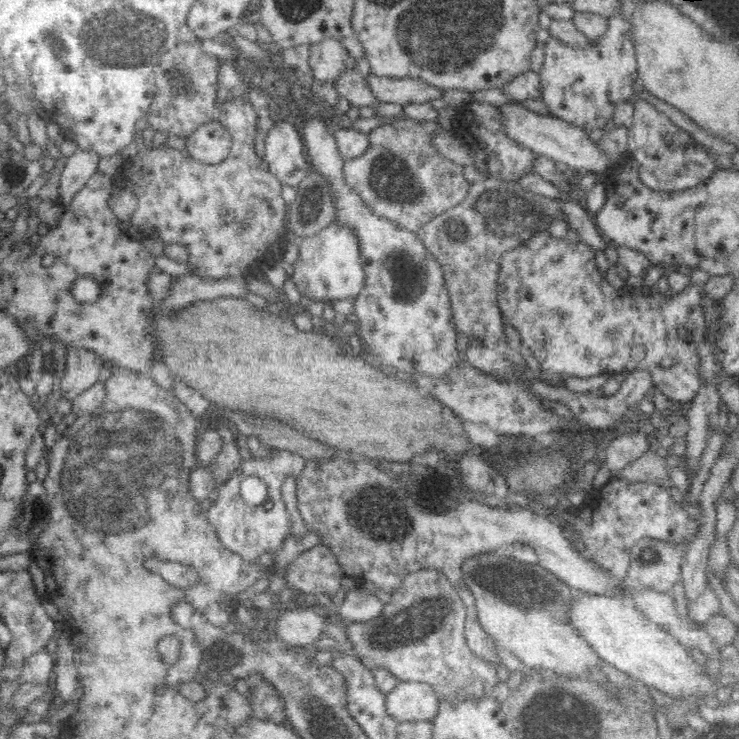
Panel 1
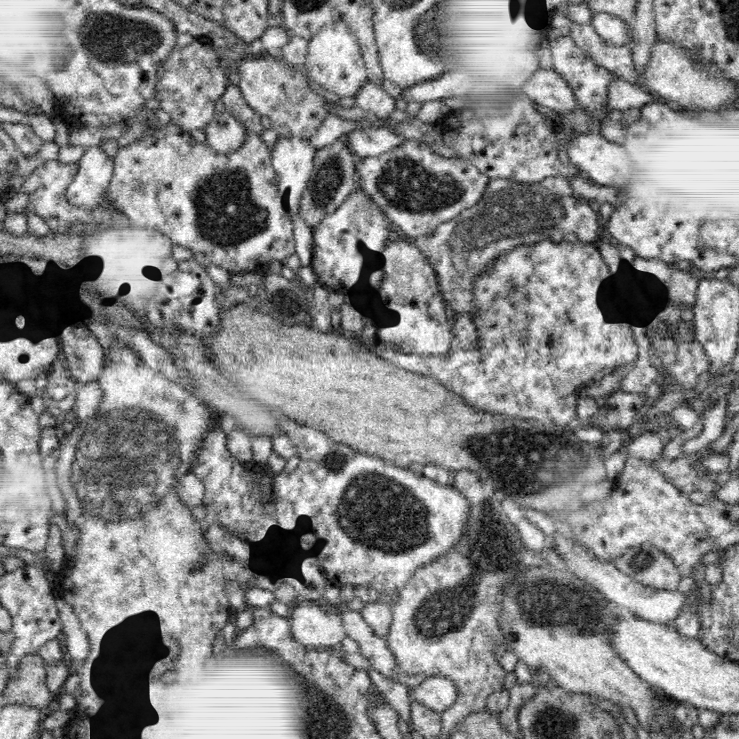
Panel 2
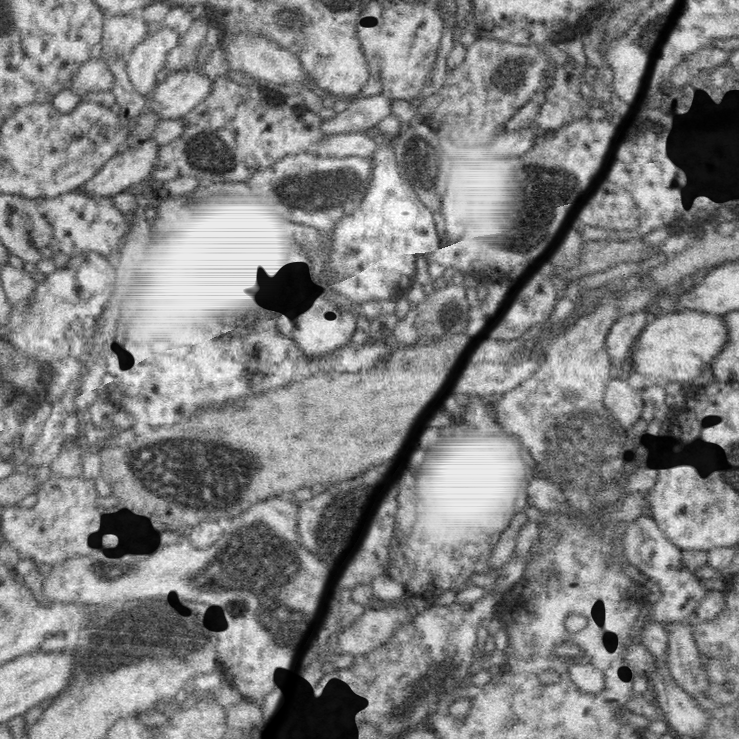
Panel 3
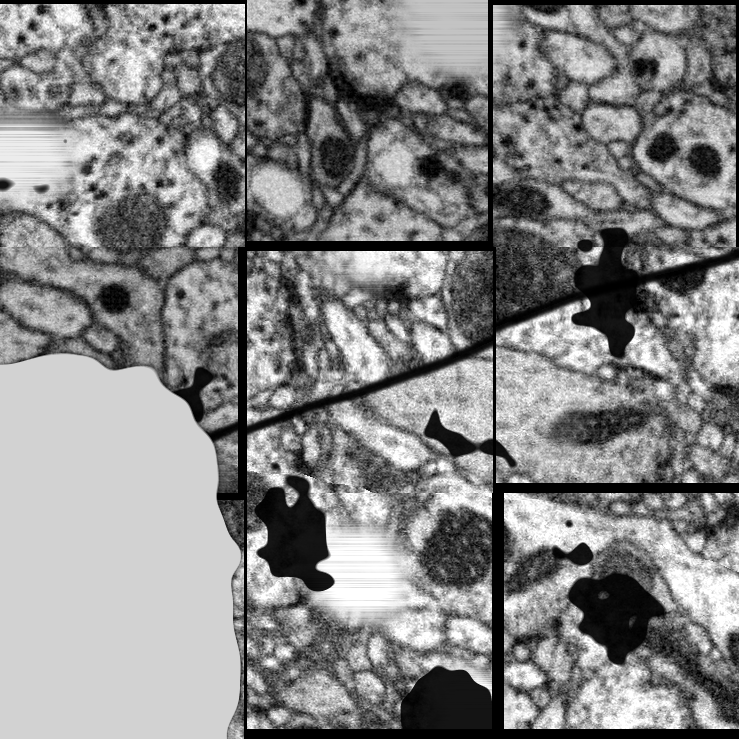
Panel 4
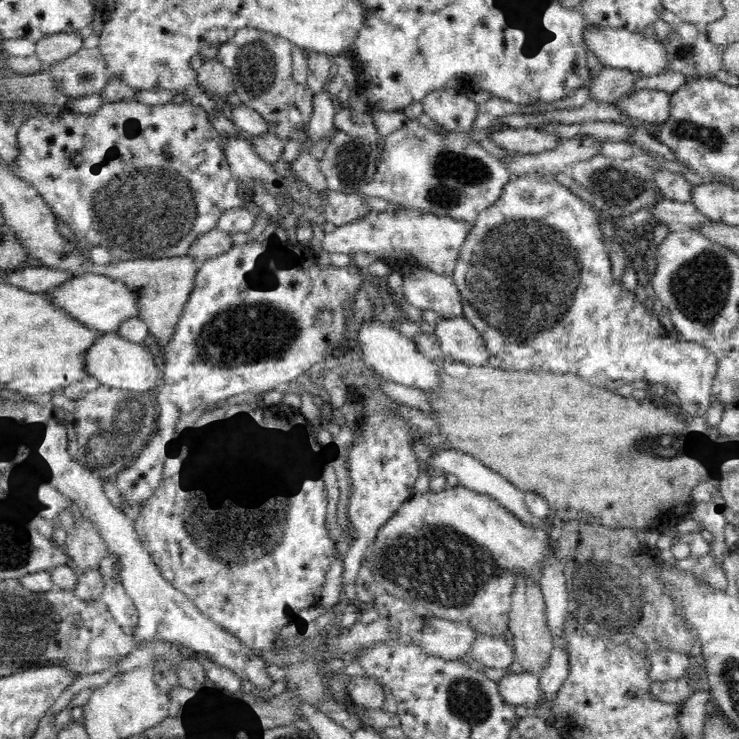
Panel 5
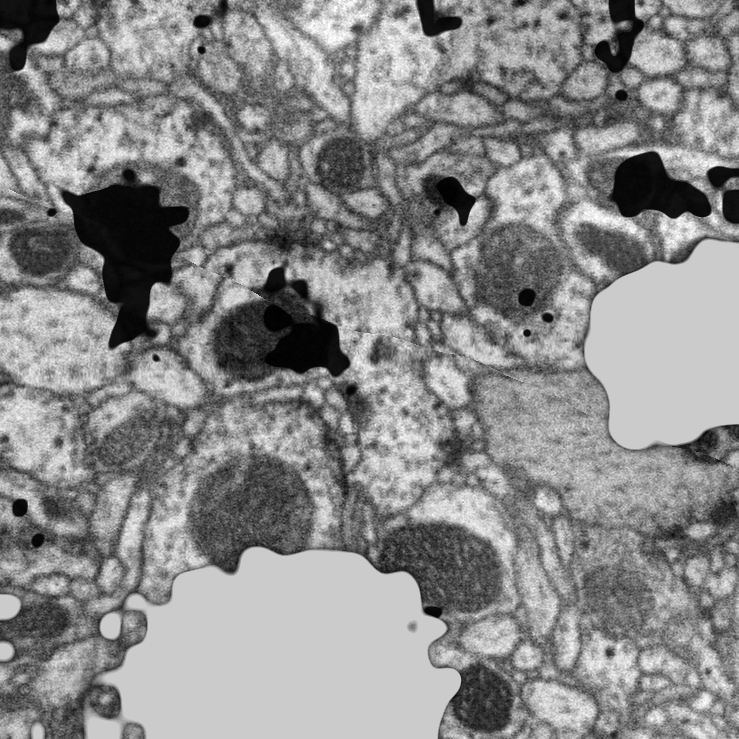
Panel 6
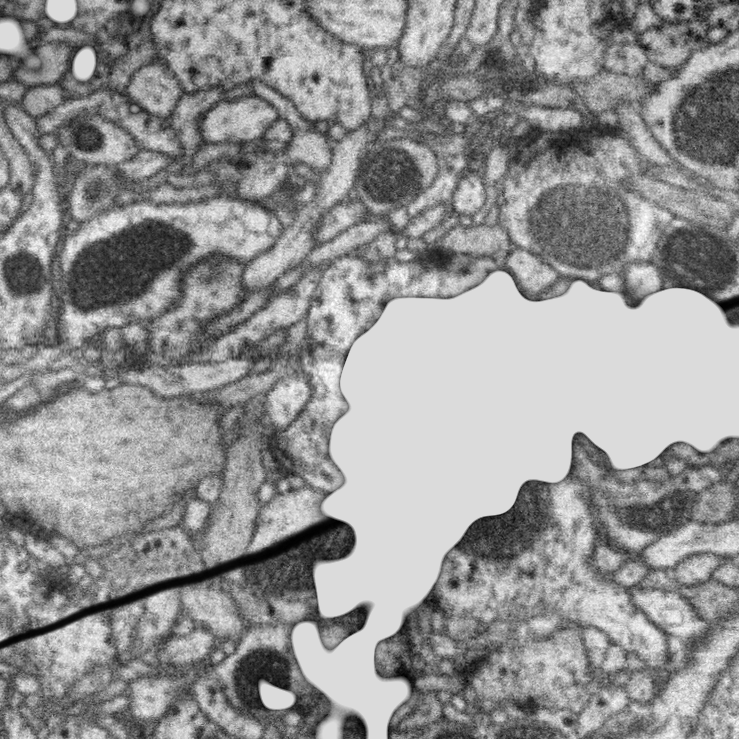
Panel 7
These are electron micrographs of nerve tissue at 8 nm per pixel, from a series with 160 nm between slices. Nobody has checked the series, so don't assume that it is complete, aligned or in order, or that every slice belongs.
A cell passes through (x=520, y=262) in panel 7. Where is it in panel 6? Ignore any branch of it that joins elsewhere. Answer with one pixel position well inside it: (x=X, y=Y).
(x=199, y=281)

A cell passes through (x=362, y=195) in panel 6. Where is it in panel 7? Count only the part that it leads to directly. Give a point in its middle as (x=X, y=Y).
(x=344, y=214)

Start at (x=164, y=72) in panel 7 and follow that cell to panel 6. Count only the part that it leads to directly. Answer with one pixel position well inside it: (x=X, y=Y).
(x=590, y=81)

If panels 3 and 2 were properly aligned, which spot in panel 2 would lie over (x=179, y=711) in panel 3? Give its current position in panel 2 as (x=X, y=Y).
(x=559, y=699)

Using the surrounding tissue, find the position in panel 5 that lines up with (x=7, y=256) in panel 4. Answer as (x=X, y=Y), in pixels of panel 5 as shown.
(x=24, y=251)

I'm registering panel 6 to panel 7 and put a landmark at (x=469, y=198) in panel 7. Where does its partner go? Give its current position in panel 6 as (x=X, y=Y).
(x=261, y=187)

